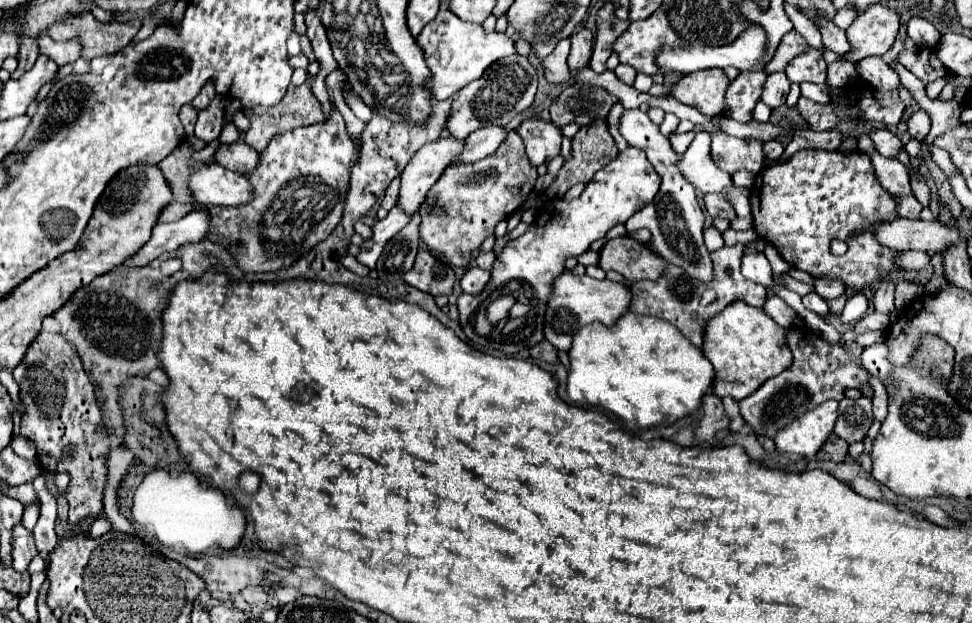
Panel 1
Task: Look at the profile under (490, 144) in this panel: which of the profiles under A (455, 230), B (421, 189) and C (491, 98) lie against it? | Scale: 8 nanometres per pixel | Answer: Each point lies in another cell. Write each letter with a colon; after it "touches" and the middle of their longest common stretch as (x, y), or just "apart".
A: touches (481, 158)
B: touches (458, 153)
C: touches (482, 127)

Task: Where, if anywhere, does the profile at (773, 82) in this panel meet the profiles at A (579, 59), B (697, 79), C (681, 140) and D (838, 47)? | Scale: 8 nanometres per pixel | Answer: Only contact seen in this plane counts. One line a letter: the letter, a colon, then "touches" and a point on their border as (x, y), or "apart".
A: apart
B: apart
C: apart
D: apart

